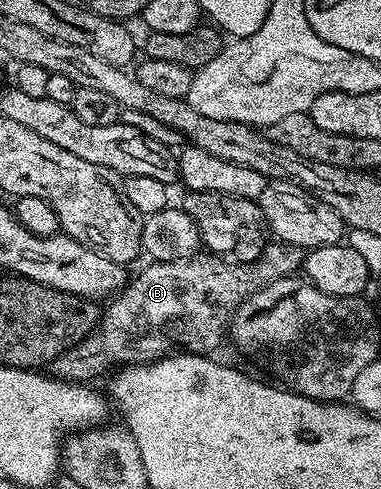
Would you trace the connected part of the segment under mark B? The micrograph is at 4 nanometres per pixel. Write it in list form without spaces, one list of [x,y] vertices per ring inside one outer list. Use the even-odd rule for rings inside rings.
[[[274,240],[267,244],[264,252],[254,262],[230,261],[209,252],[199,252],[191,258],[181,258],[175,262],[151,261],[150,266],[144,267],[135,278],[133,275],[127,281],[117,297],[109,303],[111,306],[101,311],[98,327],[82,338],[80,344],[76,344],[71,350],[65,350],[50,362],[48,373],[60,382],[90,384],[95,381],[93,378],[100,377],[105,370],[137,366],[147,360],[165,358],[175,351],[213,355],[222,338],[224,342],[227,337],[230,320],[239,304],[260,288],[281,278],[297,275],[306,256],[307,251],[302,247],[287,246],[284,242]]]

